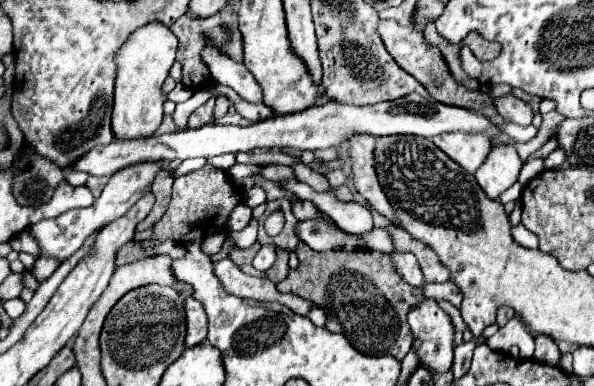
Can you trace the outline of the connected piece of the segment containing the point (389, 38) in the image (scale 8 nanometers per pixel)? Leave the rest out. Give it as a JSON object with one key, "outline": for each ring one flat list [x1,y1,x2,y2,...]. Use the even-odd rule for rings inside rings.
{"outline":[[381,20,381,22,377,24,377,34,379,34,379,38,383,40,387,52,393,56,393,60,395,60,405,72,409,72,415,80,419,80,419,82,427,88,427,92,431,94,433,100,437,100,437,102,441,102,441,104,451,104,451,106,459,106,459,108,467,108,467,110,479,112,479,114,487,116,495,126,499,126,499,114,495,112,493,100,491,100,487,94,479,92,479,90,473,90,473,92,471,92,471,90,467,90,465,86,457,84,457,82,453,80,453,76,451,76,451,72,449,72,449,68,447,68,447,62,443,60,439,48,429,46,429,44,425,42,425,36,423,36,421,30,415,30,415,28,411,28,411,26,399,26,399,24,393,22,393,20]]}

